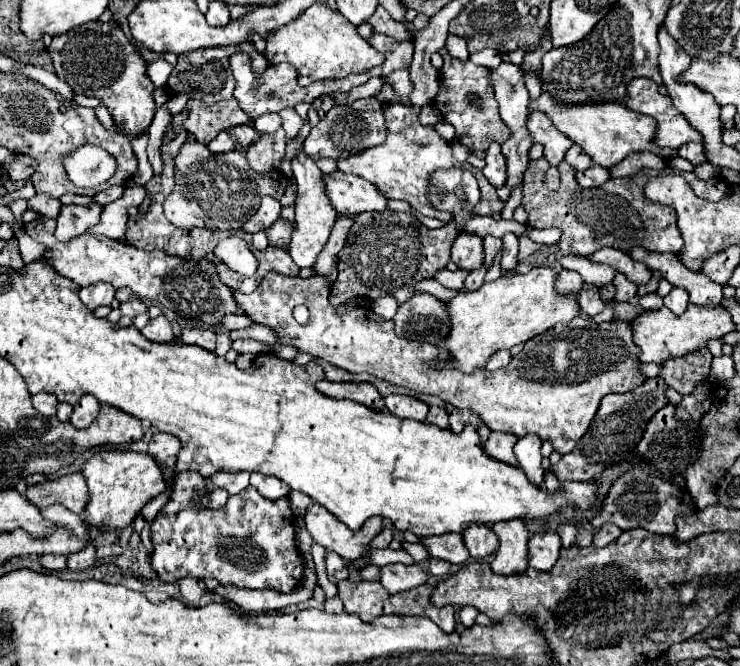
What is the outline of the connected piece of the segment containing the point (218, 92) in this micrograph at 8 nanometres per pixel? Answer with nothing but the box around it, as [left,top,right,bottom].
[168,41,268,103]

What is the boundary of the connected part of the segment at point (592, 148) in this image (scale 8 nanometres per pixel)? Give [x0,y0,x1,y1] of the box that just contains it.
[528,93,672,167]

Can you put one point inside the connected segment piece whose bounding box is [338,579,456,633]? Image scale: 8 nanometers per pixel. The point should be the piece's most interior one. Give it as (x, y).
(368, 599)

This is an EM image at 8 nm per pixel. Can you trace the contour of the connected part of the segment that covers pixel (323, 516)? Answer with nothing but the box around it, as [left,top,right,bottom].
[306,503,382,561]

